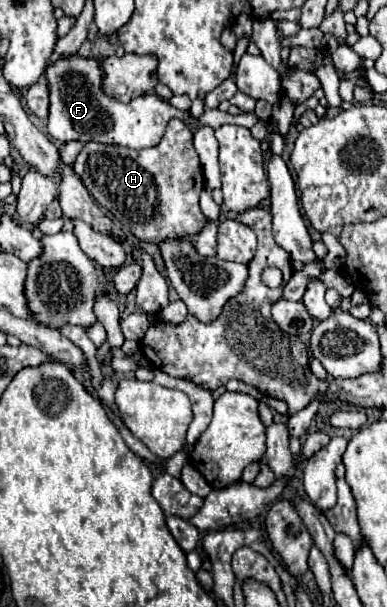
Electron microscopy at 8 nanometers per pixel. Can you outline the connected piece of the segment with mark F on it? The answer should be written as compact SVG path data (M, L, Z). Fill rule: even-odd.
M85 57L61 59L45 71L45 77L49 81L49 91L51 91L47 131L53 139L61 143L67 143L71 139L81 139L83 143L97 141L107 145L123 145L129 149L145 149L161 141L165 131L165 121L169 121L171 117L183 119L193 133L201 125L207 125L216 130L219 125L224 124L253 127L257 123L255 113L233 117L219 109L207 109L201 117L193 117L189 111L179 111L157 95L141 95L141 97L135 97L131 103L121 103L103 93L101 89L103 71L101 71L99 59L85 59Z

